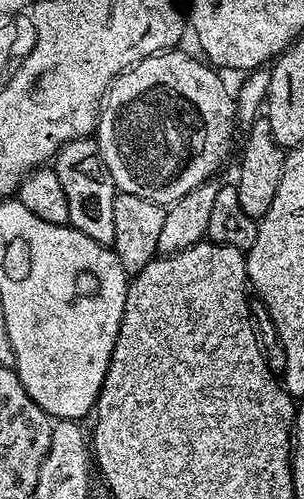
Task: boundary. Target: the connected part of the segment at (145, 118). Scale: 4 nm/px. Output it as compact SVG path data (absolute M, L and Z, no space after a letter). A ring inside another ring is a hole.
M179 50L160 51L122 71L103 97L97 128L99 152L116 188L164 205L177 202L197 185L208 182L226 161L237 132L235 95L223 84L224 76L202 58L194 59Z

